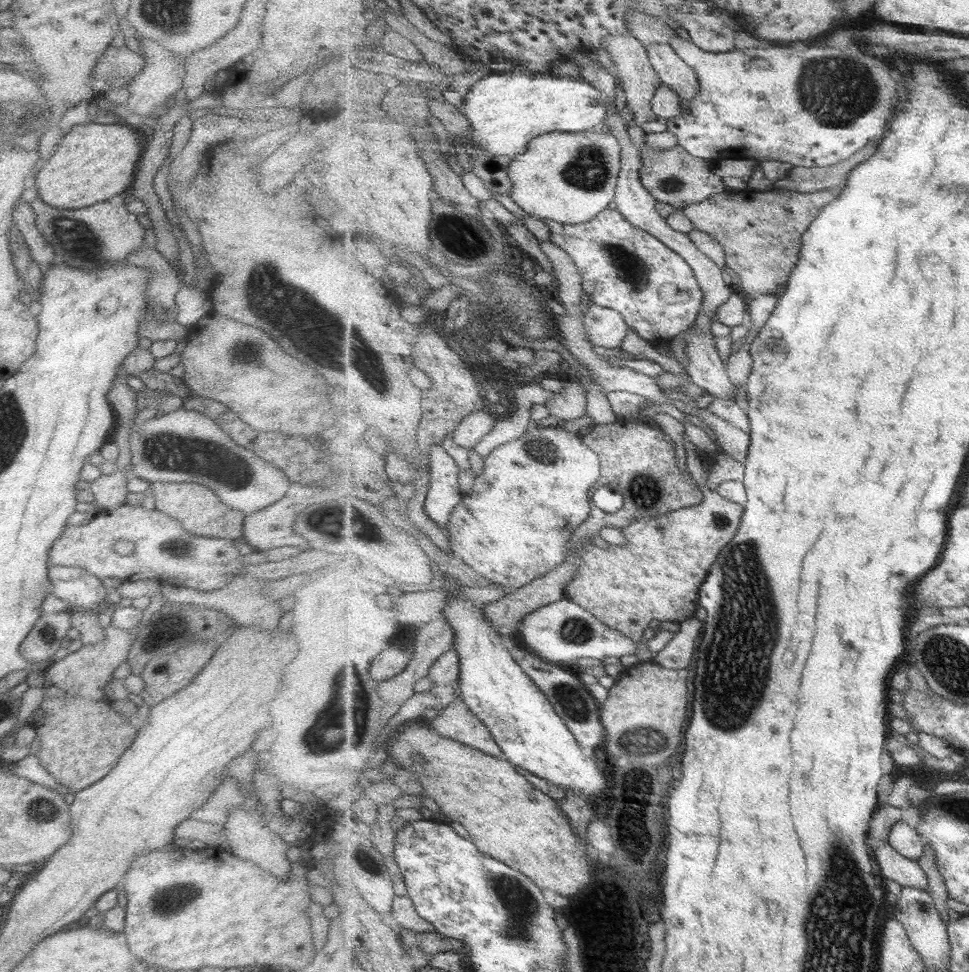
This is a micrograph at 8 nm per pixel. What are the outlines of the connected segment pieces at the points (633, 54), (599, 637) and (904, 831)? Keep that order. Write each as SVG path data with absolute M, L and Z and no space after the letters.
M632 33L615 34L605 40L604 50L611 55L612 60L615 62L611 70L622 81L623 90L629 101L629 107L636 114L636 125L642 126L646 122L658 120L660 116L654 112L653 96L658 92L658 88L664 85L664 82L652 64L649 50L645 47L645 44Z
M569 597L527 614L521 632L527 651L535 652L540 658L552 664L570 663L579 671L597 666L608 656L622 658L636 654L641 649L632 637L626 636L619 629L612 628L611 625L600 620L595 613L581 604L576 604L576 601Z
M898 821L890 834L891 845L915 861L919 861L927 854L929 846L927 838L917 830L918 827L912 823Z

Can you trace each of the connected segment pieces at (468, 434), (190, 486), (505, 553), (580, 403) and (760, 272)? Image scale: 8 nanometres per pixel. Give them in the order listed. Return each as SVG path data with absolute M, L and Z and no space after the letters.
M487 409L472 413L456 431L455 441L464 448L475 450L480 441L494 431L498 420L500 420L500 417Z
M154 482L152 494L154 494L156 510L176 518L188 532L203 537L242 540L245 512L222 504L210 488L196 482Z
M562 425L540 429L534 427L526 434L526 437L496 449L494 454L485 460L484 471L475 479L473 492L466 496L460 506L456 508L450 524L447 526L451 534L454 554L482 577L485 577L489 583L498 583L514 590L522 588L546 574L550 574L550 572L556 570L556 566L560 566L566 560L567 554L570 552L568 546L575 535L576 529L579 529L582 523L590 519L593 509L593 503L590 502L590 490L592 490L594 484L598 484L598 480L602 478L602 475L603 462L599 454L590 445L586 445L582 436L564 430Z
M564 382L564 387L559 393L547 400L547 408L550 409L552 416L561 419L561 424L578 420L589 412L589 397L586 387L582 382Z
M776 186L776 190L760 191L732 191L712 195L700 204L686 207L686 214L693 220L695 229L702 230L717 238L727 250L728 264L738 276L740 284L736 286L742 294L749 294L754 298L762 295L781 295L786 284L793 277L795 268L799 266L801 251L804 246L804 235L814 224L823 208L832 204L842 196L845 187L832 187L814 193L789 191Z

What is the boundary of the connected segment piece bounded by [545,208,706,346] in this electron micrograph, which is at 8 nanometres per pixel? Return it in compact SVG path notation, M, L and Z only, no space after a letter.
M608 208L594 220L584 224L562 224L550 219L547 219L545 224L550 227L550 240L569 252L578 263L585 280L588 299L604 308L613 308L621 312L629 326L650 344L657 346L669 343L697 324L699 316L704 311L706 292L696 276L695 269L679 252L670 248L659 237L632 224L619 208Z

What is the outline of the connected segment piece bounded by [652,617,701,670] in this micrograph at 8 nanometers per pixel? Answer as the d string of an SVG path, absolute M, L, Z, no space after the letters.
M694 617L681 622L680 630L655 654L652 661L663 664L668 669L688 668L694 662L696 650L699 650L696 637L701 627L701 621Z

